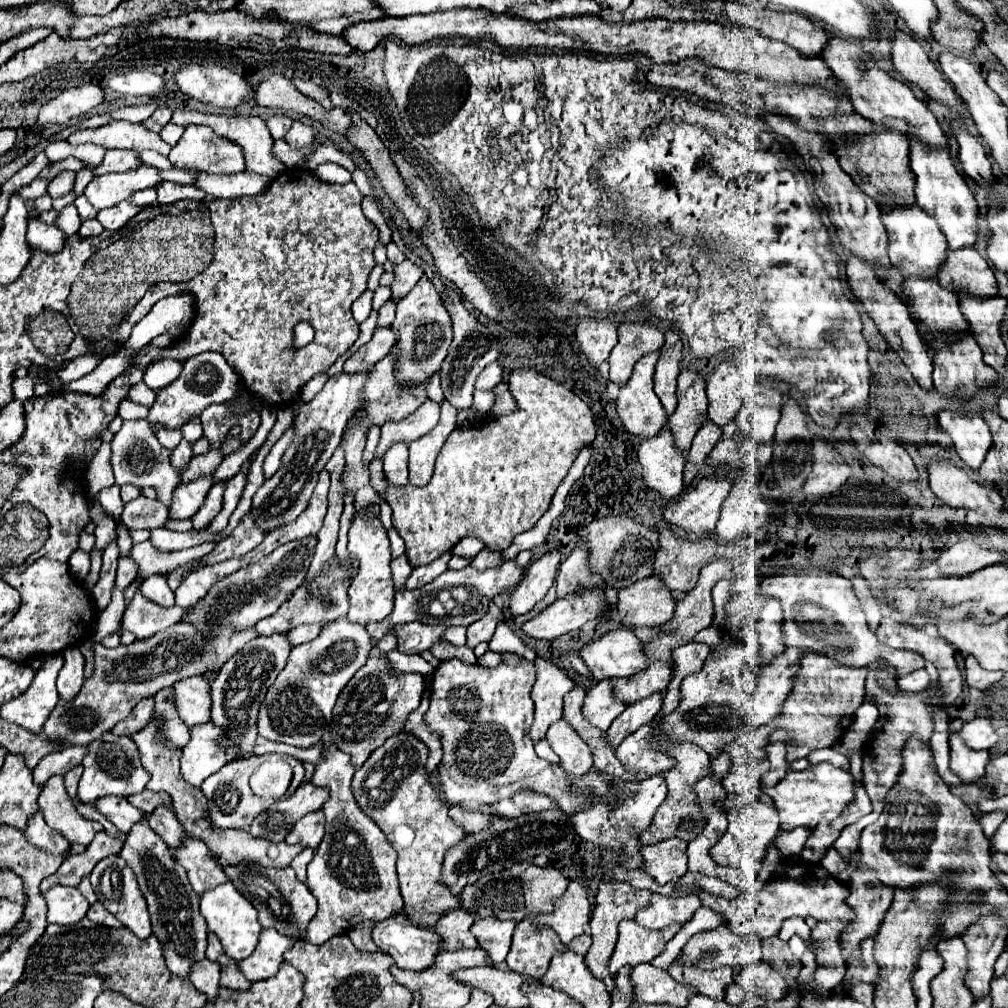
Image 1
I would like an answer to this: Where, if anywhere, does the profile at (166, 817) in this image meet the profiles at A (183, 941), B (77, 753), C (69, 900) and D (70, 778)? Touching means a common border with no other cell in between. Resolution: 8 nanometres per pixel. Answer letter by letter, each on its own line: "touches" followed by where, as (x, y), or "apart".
A: touches (157, 835)
B: apart
C: apart
D: apart

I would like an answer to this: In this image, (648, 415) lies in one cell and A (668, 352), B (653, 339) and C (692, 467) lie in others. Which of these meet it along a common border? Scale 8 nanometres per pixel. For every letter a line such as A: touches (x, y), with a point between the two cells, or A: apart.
A: touches (653, 387)
B: touches (636, 362)
C: apart

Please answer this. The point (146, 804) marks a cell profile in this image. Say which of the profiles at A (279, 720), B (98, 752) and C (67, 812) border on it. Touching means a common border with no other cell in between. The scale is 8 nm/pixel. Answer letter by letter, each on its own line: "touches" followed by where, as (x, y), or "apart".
A: apart
B: touches (136, 793)
C: apart

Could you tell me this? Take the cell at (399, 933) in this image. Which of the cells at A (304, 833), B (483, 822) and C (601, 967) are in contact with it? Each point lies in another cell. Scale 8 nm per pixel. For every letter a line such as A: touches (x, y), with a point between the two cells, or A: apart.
A: apart
B: apart
C: apart

